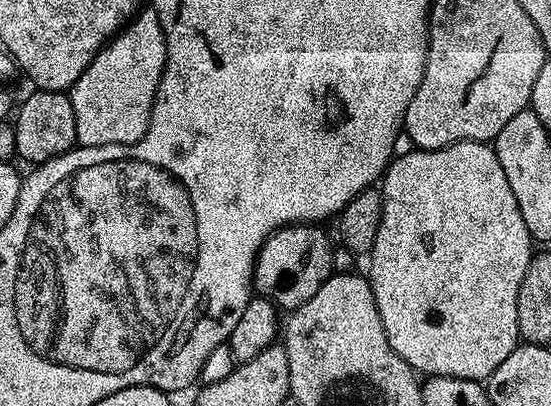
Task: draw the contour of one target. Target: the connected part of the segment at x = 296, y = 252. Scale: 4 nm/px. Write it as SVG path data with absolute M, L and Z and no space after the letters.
M294 223L283 225L274 231L263 243L253 265L251 285L256 296L266 297L281 311L298 309L333 273L331 255L334 246L329 245L329 237L317 223Z

